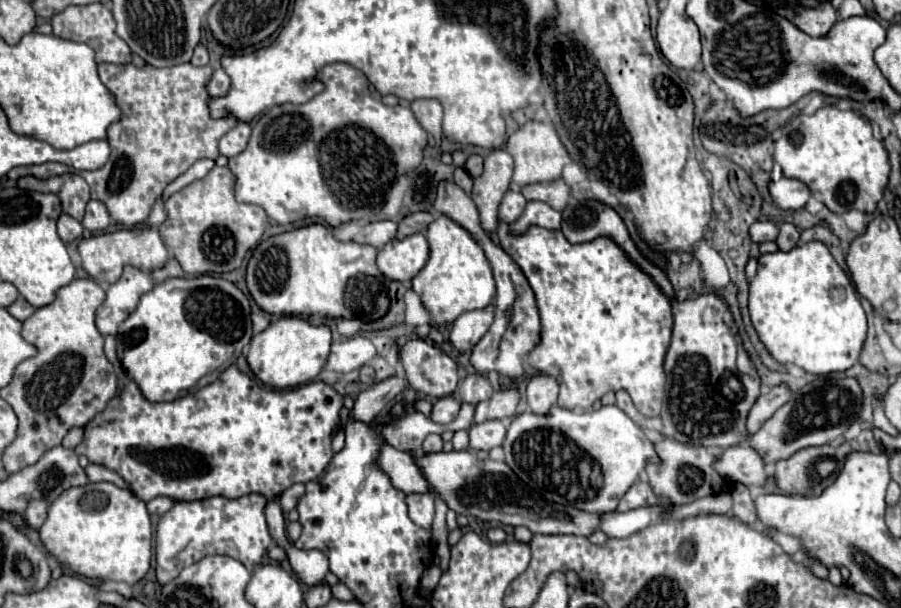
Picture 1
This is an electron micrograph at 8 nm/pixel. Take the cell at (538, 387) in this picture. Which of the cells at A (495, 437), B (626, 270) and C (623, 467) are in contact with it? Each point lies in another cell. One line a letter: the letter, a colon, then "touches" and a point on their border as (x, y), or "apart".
A: apart
B: touches (553, 377)
C: touches (538, 413)

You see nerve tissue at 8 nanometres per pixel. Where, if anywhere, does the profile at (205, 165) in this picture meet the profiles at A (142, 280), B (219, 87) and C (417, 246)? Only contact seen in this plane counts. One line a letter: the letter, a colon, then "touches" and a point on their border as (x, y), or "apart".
A: apart
B: apart
C: apart

